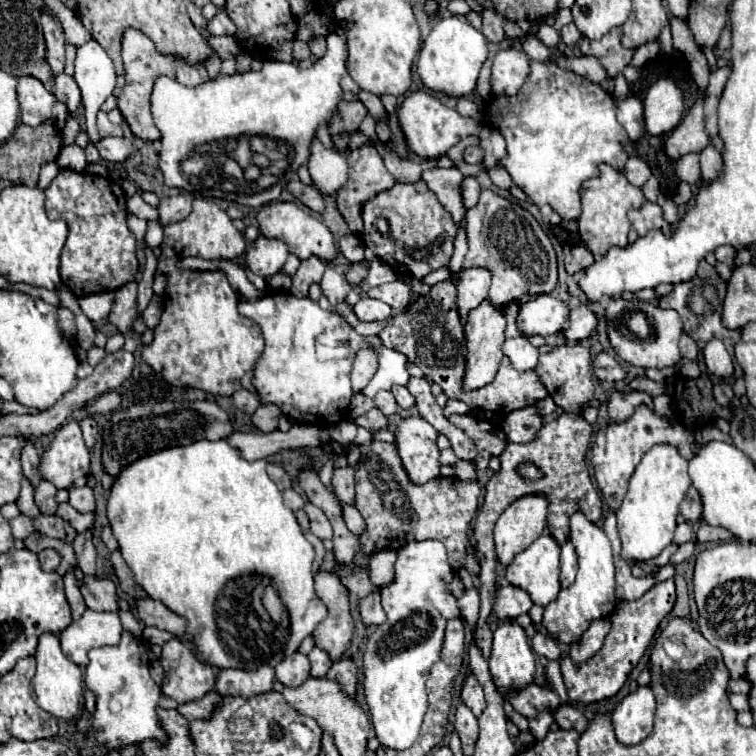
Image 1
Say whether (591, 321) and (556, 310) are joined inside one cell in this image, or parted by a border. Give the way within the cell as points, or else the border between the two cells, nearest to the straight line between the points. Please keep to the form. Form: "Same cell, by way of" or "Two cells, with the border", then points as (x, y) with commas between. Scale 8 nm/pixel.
Two cells, with the border (561, 332), (567, 325), (570, 312), (569, 305), (566, 303), (566, 301)

